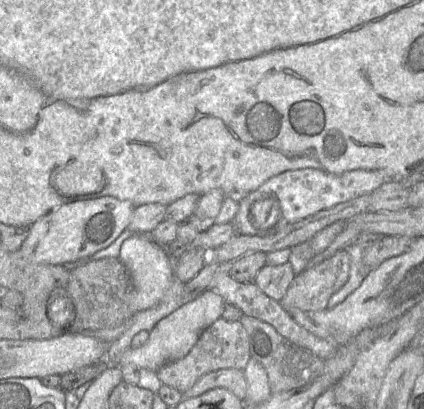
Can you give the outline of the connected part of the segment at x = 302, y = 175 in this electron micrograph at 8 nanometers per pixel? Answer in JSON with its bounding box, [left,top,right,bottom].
[250,168,391,232]

